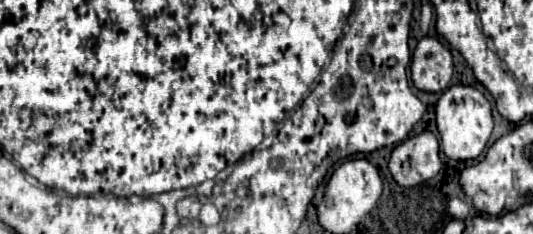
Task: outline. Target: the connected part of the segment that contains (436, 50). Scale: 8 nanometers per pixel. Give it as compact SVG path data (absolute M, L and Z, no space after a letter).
M434 36L418 42L412 54L412 82L418 90L439 93L448 88L454 74L454 60L450 50Z

